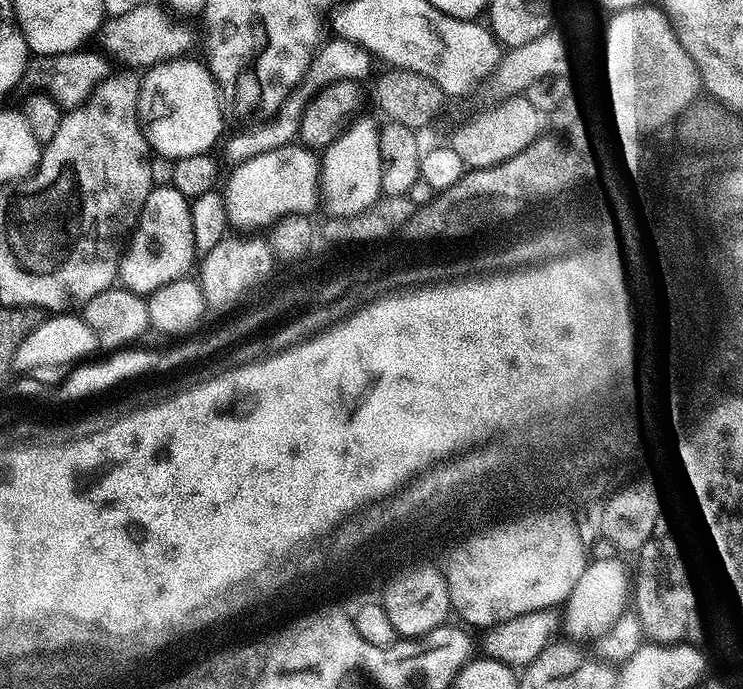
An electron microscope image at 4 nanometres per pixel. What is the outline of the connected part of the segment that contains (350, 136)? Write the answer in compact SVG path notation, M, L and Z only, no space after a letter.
M357 118L348 125L348 129L331 146L323 149L322 155L319 157L318 200L322 208L324 204L325 210L330 214L329 217L347 218L349 216L357 216L360 212L368 209L373 202L380 199L382 195L380 191L381 166L377 150L379 136L379 129L375 123L372 125L368 120Z

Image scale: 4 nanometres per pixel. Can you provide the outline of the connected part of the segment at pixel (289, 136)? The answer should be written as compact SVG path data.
M350 38L332 40L329 44L328 41L321 43L320 47L316 49L316 55L313 56L306 74L296 84L296 87L289 91L280 111L276 113L274 119L269 123L273 124L269 128L260 128L257 132L246 132L242 136L234 137L225 146L225 154L232 159L231 163L233 165L237 165L244 160L254 158L258 154L266 154L275 148L289 147L299 137L302 114L306 110L308 103L312 101L313 96L334 82L342 82L343 80L364 82L364 79L367 81L373 75L372 64L374 65L372 53L367 52L361 44L356 44Z

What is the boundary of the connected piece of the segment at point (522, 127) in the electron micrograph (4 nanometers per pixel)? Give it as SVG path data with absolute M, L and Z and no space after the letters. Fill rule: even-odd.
M516 94L511 98L513 100L504 100L501 104L478 113L453 134L450 147L458 154L465 169L488 168L504 163L526 150L538 138L536 123L539 122L541 113L523 95Z

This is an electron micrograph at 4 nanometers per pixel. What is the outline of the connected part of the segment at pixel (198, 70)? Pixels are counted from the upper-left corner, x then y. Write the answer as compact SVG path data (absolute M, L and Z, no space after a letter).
M188 59L163 60L160 64L152 65L143 73L138 94L137 110L140 115L140 127L144 129L149 148L157 157L175 161L190 158L190 154L211 153L220 131L224 128L224 112L220 109L220 96L216 93L217 77L212 75L207 63L198 64Z

